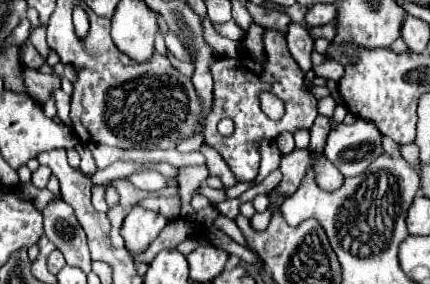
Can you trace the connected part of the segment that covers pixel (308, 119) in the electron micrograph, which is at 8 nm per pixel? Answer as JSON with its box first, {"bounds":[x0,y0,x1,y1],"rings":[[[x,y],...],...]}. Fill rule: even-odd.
{"bounds":[204,30,318,182],"rings":[[[266,30],[264,46],[266,46],[264,64],[254,62],[250,56],[240,56],[238,60],[218,58],[212,64],[214,104],[212,104],[210,116],[204,120],[204,140],[220,152],[220,156],[224,158],[228,168],[234,172],[238,182],[250,182],[256,178],[258,166],[260,166],[260,154],[258,154],[256,144],[262,138],[274,140],[284,130],[294,132],[296,128],[310,128],[310,124],[318,116],[318,110],[316,110],[318,100],[304,88],[304,74],[300,66],[294,62],[286,46],[286,38],[276,30]],[[264,90],[270,90],[274,96],[284,100],[286,114],[280,120],[270,120],[260,110],[260,94]],[[224,108],[226,108],[226,118],[232,118],[236,126],[230,138],[220,136],[216,130],[216,124],[224,118]]]}

